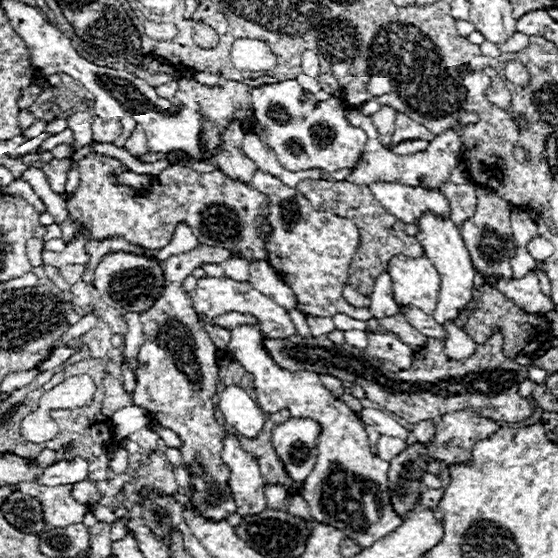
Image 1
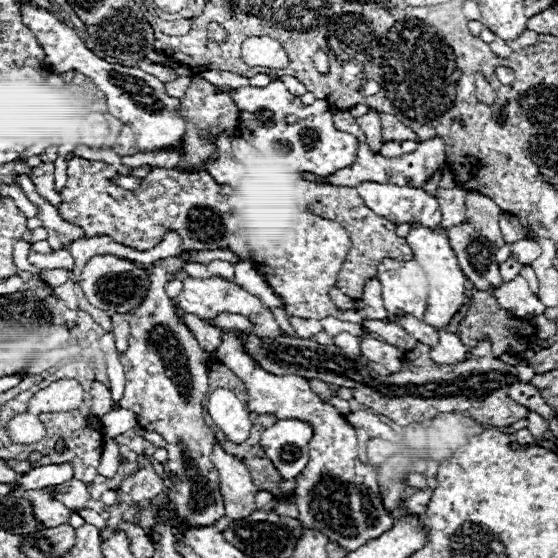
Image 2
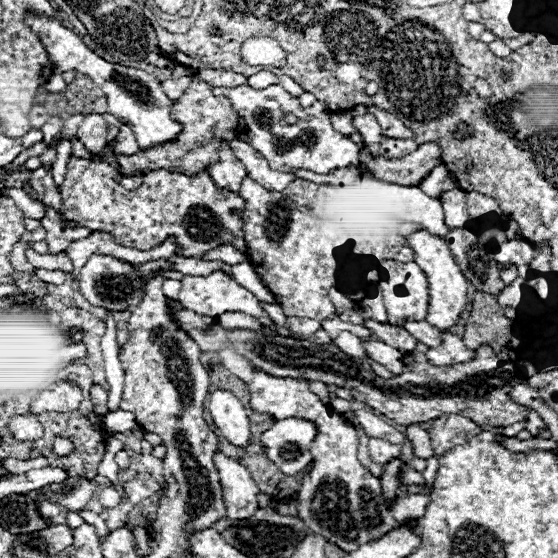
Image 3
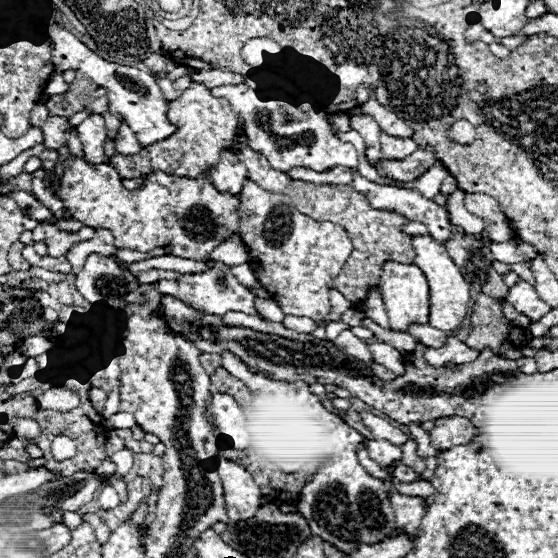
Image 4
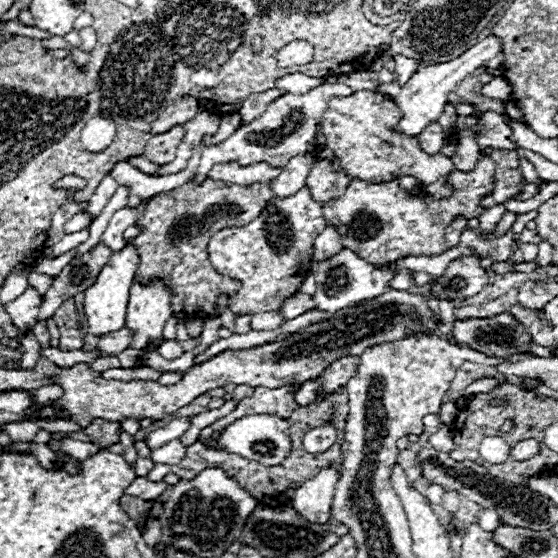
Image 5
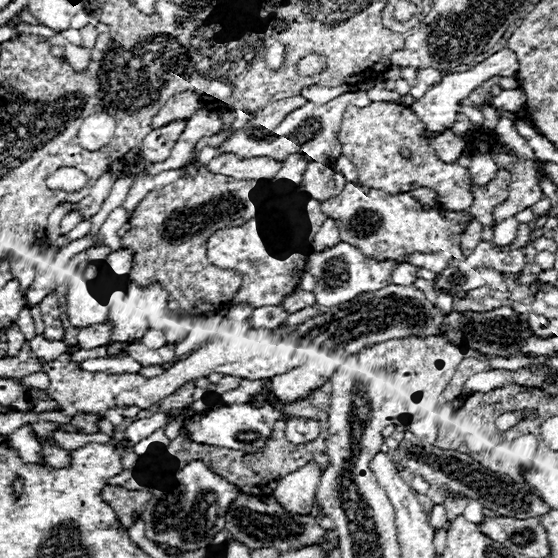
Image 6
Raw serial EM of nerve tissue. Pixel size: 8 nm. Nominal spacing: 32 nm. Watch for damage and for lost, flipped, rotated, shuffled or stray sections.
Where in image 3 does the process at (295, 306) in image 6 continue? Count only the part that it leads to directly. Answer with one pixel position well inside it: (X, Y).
(276, 312)

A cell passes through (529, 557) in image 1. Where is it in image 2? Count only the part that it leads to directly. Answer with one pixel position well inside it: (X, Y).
(502, 519)

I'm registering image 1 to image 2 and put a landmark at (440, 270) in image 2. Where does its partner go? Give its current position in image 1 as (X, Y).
(452, 268)

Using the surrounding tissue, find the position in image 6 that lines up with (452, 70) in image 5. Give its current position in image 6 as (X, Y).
(468, 80)

